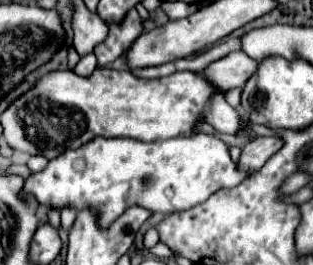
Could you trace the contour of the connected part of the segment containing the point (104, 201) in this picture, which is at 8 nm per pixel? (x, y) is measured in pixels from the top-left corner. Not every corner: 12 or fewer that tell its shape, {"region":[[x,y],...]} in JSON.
{"region":[[205,133],[95,137],[25,179],[19,197],[95,209],[187,211],[239,185]]}

